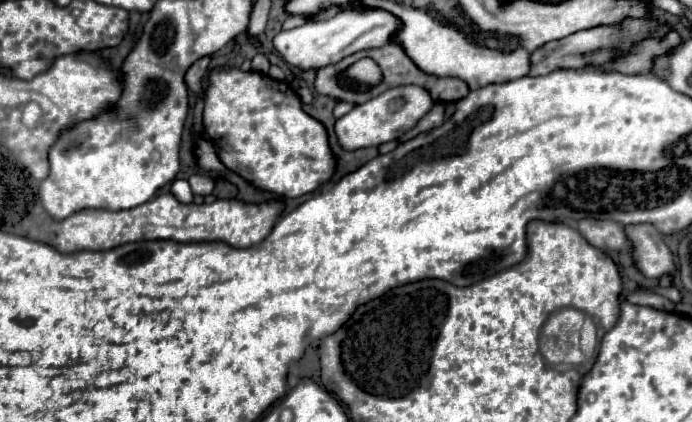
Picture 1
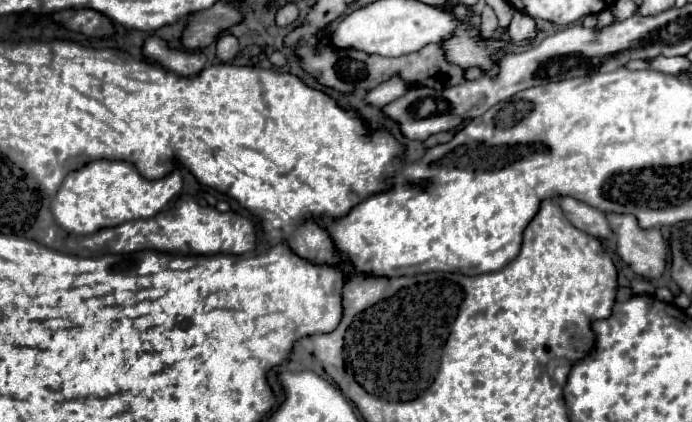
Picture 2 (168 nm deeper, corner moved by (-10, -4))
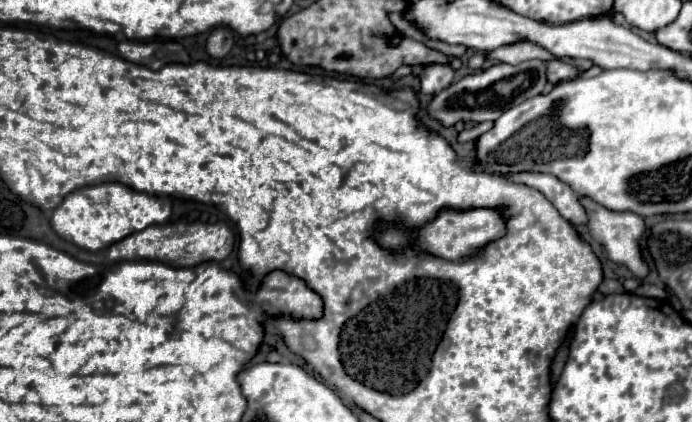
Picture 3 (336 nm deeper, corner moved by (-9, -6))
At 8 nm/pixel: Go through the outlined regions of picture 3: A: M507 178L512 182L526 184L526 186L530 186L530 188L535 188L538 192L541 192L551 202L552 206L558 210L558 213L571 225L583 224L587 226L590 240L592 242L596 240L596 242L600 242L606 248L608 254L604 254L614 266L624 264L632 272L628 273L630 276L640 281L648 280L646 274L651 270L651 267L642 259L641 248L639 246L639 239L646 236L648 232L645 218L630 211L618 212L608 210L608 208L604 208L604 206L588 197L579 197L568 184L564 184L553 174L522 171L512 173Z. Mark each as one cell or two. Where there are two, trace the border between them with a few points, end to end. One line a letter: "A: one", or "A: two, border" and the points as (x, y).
A: two, border (580, 197), (579, 203), (583, 207), (586, 216), (585, 225)

